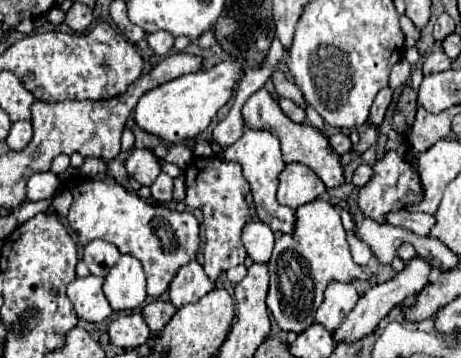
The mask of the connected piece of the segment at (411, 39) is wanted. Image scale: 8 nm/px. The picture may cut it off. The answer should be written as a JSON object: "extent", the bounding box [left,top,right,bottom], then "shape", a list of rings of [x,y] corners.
{"extent":[401,17,421,49],"shape":[[[401,17],[401,29],[403,29],[403,33],[405,33],[405,47],[409,49],[409,47],[417,47],[417,43],[419,43],[419,37],[421,37],[421,31],[411,23],[411,19],[409,17]]]}

